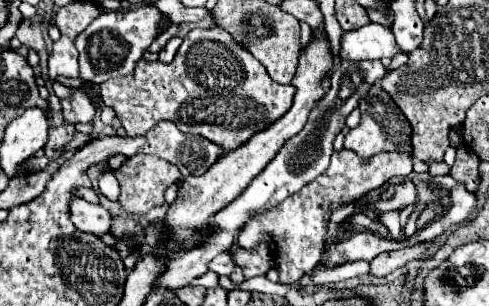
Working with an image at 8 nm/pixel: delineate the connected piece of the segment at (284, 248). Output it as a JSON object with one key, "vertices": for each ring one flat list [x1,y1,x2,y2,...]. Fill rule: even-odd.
{"vertices":[[343,148,339,152,333,152,331,164,319,180,313,180,307,184,307,188,301,188,287,200,283,200,273,210,253,218,247,228,243,228,237,236,239,246,255,248,259,244,267,244,271,248,273,266,279,272,279,280,285,284,297,282,301,276,311,272,315,264,323,256,325,248,325,234,327,234,327,220,339,204,351,204,351,200,363,198,367,192,383,186,393,176,409,176,413,168,413,160,405,152,381,152,373,158,359,158,355,152]]}

